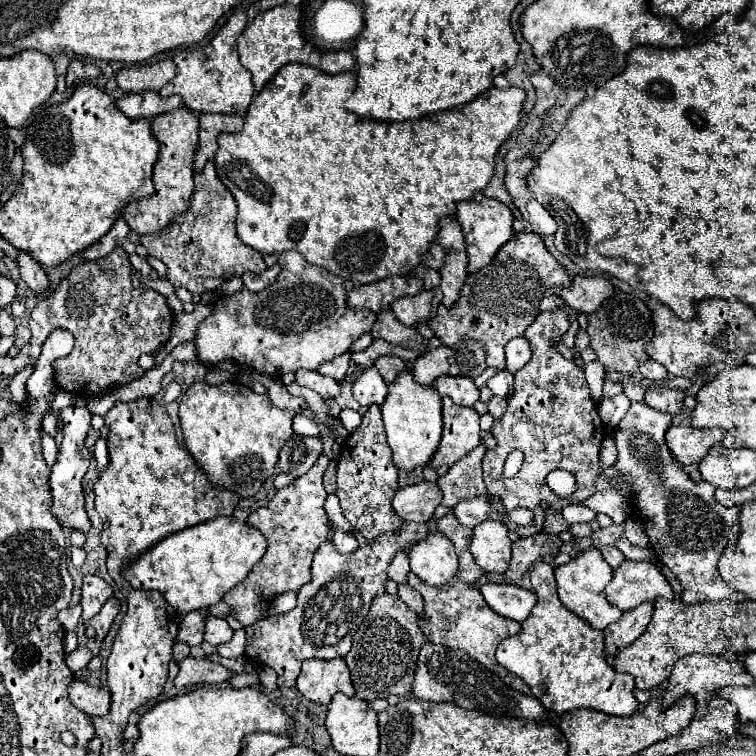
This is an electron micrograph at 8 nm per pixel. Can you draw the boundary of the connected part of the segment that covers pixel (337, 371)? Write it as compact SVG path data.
M345 352L345 354L341 354L341 356L337 356L337 358L329 360L329 362L325 362L325 364L319 368L319 372L321 372L323 376L331 376L331 378L335 378L337 382L341 382L341 380L345 378L345 374L347 374L349 360L351 360L351 356L349 356L349 352Z

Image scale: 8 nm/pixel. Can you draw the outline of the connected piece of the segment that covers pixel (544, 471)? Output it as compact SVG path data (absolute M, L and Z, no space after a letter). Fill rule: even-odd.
M551 310L551 312L541 312L535 322L531 326L527 326L525 330L525 340L531 344L531 360L515 374L515 388L513 388L513 394L509 396L507 400L507 410L503 414L503 418L493 426L493 436L497 440L497 448L495 450L487 450L487 454L483 456L483 480L485 480L485 486L487 486L487 494L485 496L477 496L473 500L461 500L455 508L453 508L453 514L457 516L457 520L467 526L467 528L475 528L477 524L485 522L485 520L499 520L503 522L509 528L509 530L515 531L521 538L527 538L527 536L535 536L543 530L543 522L547 518L547 512L545 508L541 508L541 504L545 502L547 508L553 508L553 510L561 510L565 504L579 504L583 500L587 500L591 494L595 494L595 476L599 474L599 448L601 448L601 440L603 440L603 422L597 414L597 406L595 402L591 400L591 394L589 394L589 388L587 388L587 382L585 382L585 376L583 376L583 370L573 362L573 360L567 360L563 358L553 342L561 340L561 336L569 330L569 314L565 310ZM513 448L521 448L525 452L525 462L523 462L523 468L515 474L515 478L507 480L503 478L503 462L507 458L507 452L511 452ZM555 468L569 468L569 472L575 474L575 480L577 480L577 490L573 492L573 496L569 500L559 500L553 490L545 484L545 476L555 470ZM491 500L499 500L503 504L503 512L497 512L493 510L491 506ZM517 506L525 506L525 508L531 508L533 514L537 516L537 522L533 526L523 527L517 526L509 519L509 512L515 510Z

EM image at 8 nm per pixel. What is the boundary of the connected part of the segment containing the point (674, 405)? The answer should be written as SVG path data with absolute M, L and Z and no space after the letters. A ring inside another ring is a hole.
M651 388L645 392L645 402L653 410L667 412L671 416L683 414L683 398L685 394L681 390L671 390L671 388Z

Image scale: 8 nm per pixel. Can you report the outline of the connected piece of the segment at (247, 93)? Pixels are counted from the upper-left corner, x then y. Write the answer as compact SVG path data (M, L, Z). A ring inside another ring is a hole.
M235 12L205 48L187 48L177 52L173 58L173 62L177 64L177 74L173 76L173 80L165 84L165 88L159 94L163 98L169 98L173 94L183 96L185 106L191 108L193 112L245 116L255 96L251 74L239 64L239 54L237 54L237 36L243 32L245 24L247 24L247 14Z

